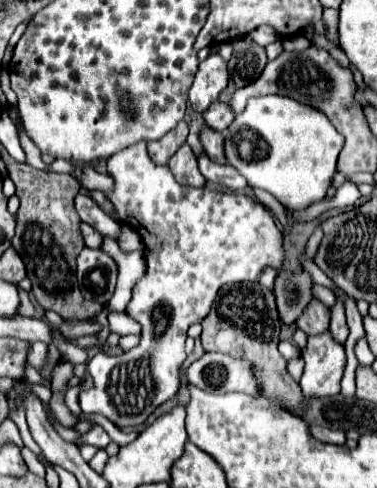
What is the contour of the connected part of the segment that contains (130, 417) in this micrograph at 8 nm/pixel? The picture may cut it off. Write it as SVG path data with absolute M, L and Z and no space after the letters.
M145 141L129 145L117 151L107 161L109 175L115 179L115 189L107 193L111 199L119 221L131 225L145 243L147 271L133 287L133 297L127 305L127 315L139 321L141 341L135 349L107 357L97 353L87 369L91 375L91 385L79 393L81 411L101 413L113 421L119 429L137 427L147 421L147 417L165 401L175 397L181 387L181 365L187 359L185 339L191 323L201 323L201 319L213 307L217 291L227 283L257 281L265 265L279 267L283 261L283 239L281 231L275 227L273 215L253 197L243 193L223 193L211 191L207 187L185 187L179 185L167 165L155 165L147 155Z

